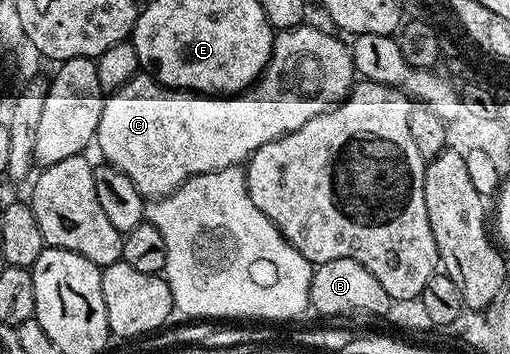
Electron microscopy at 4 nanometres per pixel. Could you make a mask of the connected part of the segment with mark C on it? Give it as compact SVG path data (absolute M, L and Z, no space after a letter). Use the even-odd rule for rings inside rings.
M301 25L281 30L272 41L272 56L260 78L243 93L217 97L177 91L156 82L151 74L137 73L105 98L102 117L94 140L104 154L103 162L118 168L145 197L174 193L192 175L214 173L218 169L241 166L262 145L302 129L306 121L348 98L354 86L352 52L347 42L335 39L316 27Z

